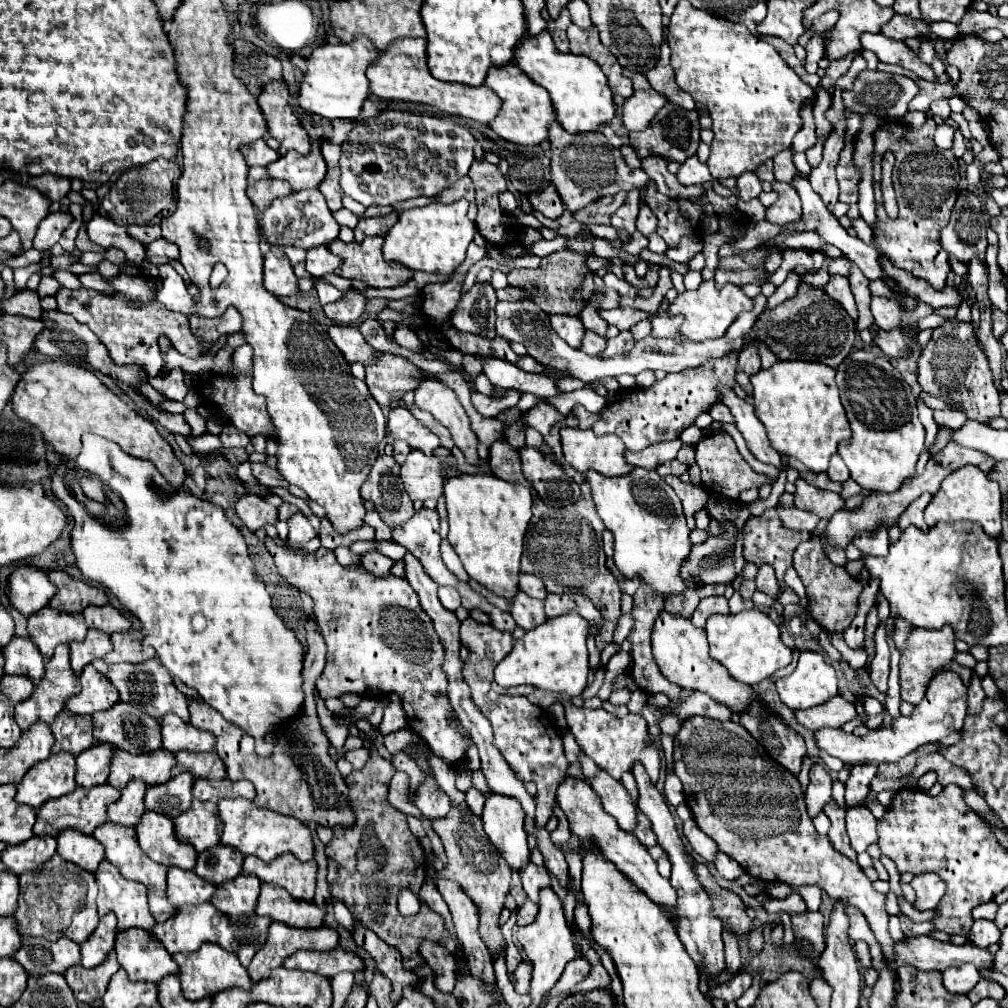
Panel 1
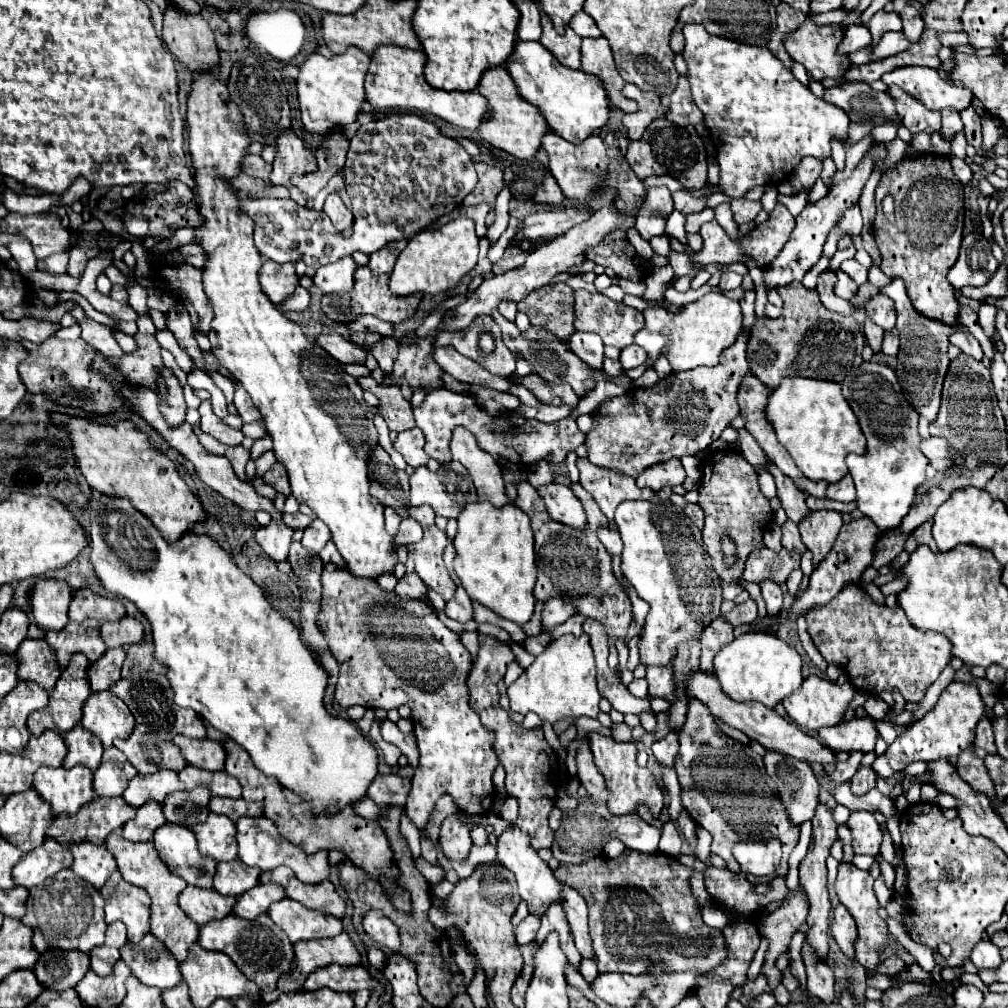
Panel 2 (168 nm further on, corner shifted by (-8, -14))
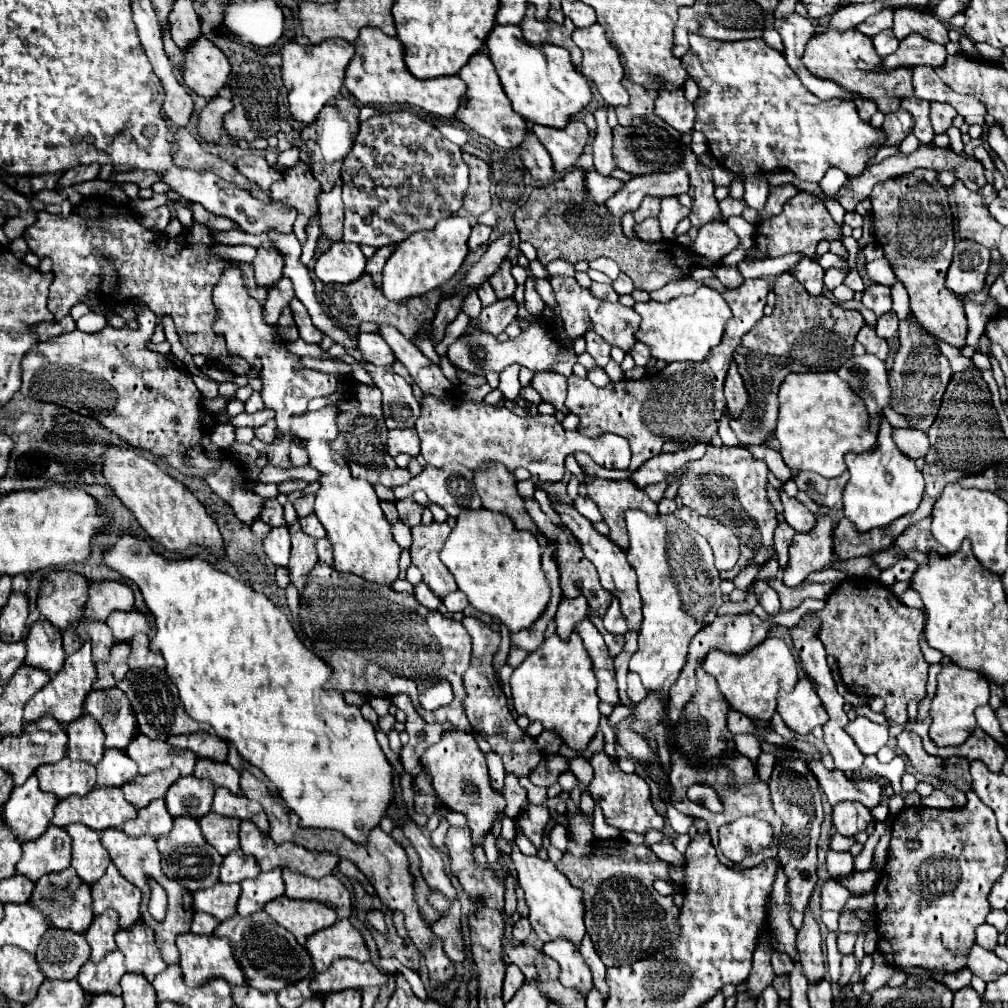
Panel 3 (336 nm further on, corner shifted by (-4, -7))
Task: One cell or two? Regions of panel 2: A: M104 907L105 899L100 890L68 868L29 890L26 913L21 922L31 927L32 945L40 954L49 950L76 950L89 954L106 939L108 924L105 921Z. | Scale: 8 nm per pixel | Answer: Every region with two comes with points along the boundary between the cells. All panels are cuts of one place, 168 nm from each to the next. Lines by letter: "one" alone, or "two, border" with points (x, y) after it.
A: one

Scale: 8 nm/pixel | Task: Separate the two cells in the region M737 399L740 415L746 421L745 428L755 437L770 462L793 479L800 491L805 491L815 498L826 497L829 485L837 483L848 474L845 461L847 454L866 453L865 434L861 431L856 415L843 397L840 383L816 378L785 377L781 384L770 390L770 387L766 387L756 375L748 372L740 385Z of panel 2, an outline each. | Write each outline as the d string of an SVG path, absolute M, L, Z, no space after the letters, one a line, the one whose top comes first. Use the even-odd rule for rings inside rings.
M748 372L748 375L745 375L743 378L743 382L740 385L740 390L737 395L740 415L742 415L745 419L745 428L755 437L759 447L761 450L765 452L770 462L775 464L782 473L788 475L790 479L793 479L796 487L800 491L805 491L805 493L809 493L809 495L813 495L815 498L824 498L826 497L826 492L829 488L830 483L821 480L821 481L811 481L811 479L805 478L805 475L802 474L802 471L799 470L799 467L795 465L792 458L789 456L789 452L785 450L785 447L781 446L777 440L776 434L774 434L773 427L770 426L768 419L766 419L764 410L766 407L766 400L768 400L770 395L770 387L766 387L762 381L756 375L753 375L752 372Z
M785 377L781 384L770 390L764 413L780 445L789 452L805 478L811 481L837 483L848 474L847 454L866 453L865 434L843 397L840 383L816 378Z

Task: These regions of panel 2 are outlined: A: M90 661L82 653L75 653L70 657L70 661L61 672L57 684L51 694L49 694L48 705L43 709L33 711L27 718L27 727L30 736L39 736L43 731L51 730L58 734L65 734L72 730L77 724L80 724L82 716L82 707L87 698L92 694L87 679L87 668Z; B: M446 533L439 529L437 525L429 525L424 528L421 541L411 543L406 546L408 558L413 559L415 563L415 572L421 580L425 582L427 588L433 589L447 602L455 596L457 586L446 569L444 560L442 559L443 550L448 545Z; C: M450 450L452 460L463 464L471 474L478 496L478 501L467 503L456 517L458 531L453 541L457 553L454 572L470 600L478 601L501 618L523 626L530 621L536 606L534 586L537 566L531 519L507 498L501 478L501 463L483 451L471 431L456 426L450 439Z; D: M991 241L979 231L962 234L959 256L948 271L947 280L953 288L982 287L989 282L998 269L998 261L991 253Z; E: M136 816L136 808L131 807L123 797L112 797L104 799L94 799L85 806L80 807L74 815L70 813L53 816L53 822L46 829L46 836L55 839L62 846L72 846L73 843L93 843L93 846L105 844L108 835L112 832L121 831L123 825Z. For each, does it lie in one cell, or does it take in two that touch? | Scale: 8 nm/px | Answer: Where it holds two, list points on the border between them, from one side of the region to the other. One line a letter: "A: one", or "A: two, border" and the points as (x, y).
A: one
B: one
C: two, border (478, 498), (487, 498), (495, 505), (509, 502)
D: one
E: one

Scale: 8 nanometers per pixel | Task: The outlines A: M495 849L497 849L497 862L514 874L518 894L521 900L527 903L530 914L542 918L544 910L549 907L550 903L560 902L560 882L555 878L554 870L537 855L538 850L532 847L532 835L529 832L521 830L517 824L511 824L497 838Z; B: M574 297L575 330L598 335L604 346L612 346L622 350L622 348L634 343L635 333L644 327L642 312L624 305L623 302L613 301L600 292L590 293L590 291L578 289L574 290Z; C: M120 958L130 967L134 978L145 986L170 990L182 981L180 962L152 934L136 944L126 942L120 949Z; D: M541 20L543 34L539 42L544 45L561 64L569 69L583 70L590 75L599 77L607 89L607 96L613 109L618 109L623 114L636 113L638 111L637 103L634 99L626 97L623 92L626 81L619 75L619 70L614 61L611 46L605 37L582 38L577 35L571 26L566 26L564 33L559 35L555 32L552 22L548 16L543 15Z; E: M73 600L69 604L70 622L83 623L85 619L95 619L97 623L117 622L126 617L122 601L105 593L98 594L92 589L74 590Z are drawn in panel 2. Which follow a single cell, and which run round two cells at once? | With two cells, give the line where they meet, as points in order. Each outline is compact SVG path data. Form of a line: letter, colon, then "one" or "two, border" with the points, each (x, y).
A: one
B: one
C: one
D: two, border (582, 38), (579, 47), (580, 69)
E: one

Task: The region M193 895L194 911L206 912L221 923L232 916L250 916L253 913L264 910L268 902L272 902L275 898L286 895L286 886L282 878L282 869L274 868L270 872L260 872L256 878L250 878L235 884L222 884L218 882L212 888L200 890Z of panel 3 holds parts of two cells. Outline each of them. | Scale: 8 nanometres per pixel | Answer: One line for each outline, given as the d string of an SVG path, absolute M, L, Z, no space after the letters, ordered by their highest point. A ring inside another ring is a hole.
M274 868L270 872L260 872L256 878L241 881L242 892L238 901L238 916L250 916L264 910L268 902L286 895L286 886L282 878L282 869Z
M219 881L212 888L192 893L194 911L206 912L221 923L238 915L237 906L241 892L240 883L222 884Z

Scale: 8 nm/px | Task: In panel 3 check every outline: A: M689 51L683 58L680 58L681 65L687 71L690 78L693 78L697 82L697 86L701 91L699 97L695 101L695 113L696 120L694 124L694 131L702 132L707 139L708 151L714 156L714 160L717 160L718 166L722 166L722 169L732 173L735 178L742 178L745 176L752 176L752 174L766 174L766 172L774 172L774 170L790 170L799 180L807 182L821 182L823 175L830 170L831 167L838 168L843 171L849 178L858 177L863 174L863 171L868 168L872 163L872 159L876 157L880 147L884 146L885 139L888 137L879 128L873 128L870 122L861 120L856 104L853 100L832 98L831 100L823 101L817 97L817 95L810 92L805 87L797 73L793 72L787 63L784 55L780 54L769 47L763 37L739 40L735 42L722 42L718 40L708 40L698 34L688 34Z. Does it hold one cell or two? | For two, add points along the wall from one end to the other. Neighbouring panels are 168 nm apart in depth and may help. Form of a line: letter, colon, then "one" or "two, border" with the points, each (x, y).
A: one

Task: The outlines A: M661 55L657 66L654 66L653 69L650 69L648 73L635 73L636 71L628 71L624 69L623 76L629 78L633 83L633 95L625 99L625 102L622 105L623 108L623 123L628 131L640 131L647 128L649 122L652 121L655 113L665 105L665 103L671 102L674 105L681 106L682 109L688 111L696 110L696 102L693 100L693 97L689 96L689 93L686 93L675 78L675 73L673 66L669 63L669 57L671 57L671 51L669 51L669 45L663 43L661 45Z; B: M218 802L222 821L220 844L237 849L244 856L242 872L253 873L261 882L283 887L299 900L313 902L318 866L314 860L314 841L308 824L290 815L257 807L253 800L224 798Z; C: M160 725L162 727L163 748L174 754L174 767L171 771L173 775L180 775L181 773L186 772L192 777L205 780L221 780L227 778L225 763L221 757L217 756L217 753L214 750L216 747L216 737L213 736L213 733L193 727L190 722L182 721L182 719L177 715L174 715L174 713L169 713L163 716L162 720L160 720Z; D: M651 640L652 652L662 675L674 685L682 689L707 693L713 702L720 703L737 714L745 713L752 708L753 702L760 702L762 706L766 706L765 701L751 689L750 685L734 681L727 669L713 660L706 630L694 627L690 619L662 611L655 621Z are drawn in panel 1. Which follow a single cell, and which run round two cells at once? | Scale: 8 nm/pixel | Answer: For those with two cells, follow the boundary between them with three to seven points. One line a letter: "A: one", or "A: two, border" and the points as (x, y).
A: two, border (644, 74), (648, 82), (667, 102)
B: two, border (244, 856), (253, 854), (267, 861), (283, 852), (289, 852), (303, 862), (313, 860)
C: two, border (214, 750), (190, 751), (182, 749), (173, 753)
D: one

